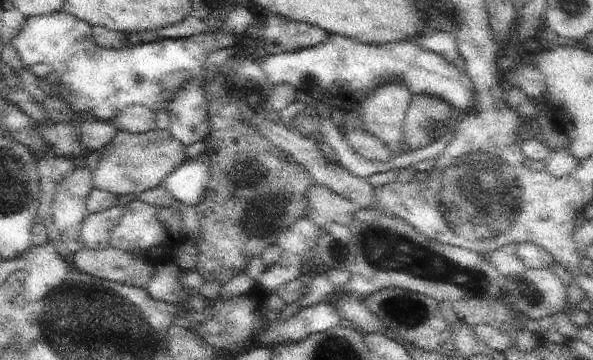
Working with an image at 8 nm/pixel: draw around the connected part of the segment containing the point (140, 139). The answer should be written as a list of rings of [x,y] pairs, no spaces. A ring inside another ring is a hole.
[[[156,129],[140,133],[119,130],[100,151],[101,156],[92,169],[94,187],[120,196],[139,194],[162,186],[162,182],[186,161],[184,151],[185,145],[169,130]]]

